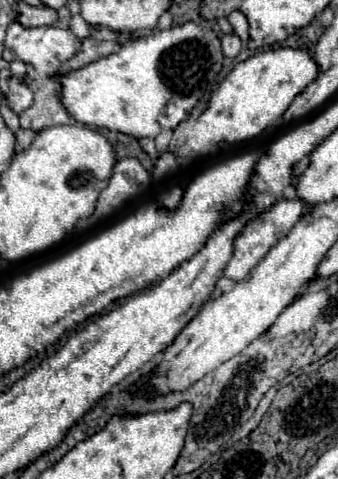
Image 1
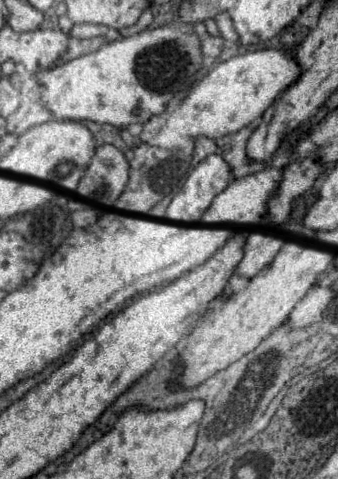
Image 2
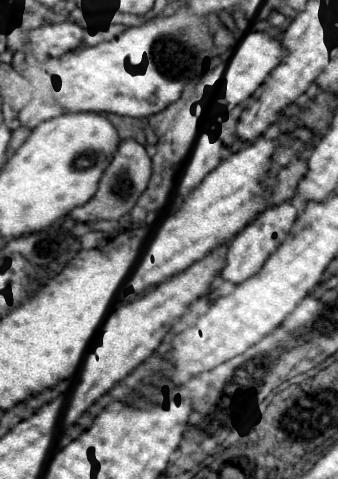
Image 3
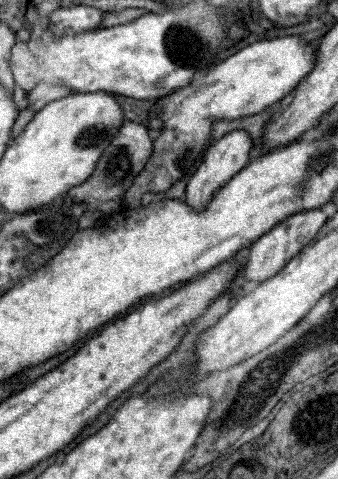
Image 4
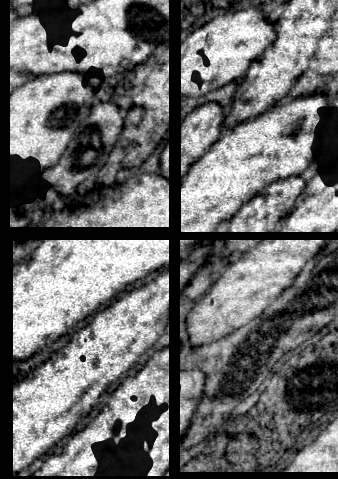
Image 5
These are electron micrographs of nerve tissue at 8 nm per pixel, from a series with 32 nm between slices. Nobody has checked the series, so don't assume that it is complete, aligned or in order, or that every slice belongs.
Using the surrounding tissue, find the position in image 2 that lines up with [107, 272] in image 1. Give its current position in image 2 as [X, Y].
[123, 273]

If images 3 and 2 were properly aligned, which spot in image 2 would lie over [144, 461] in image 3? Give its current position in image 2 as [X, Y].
[162, 461]

